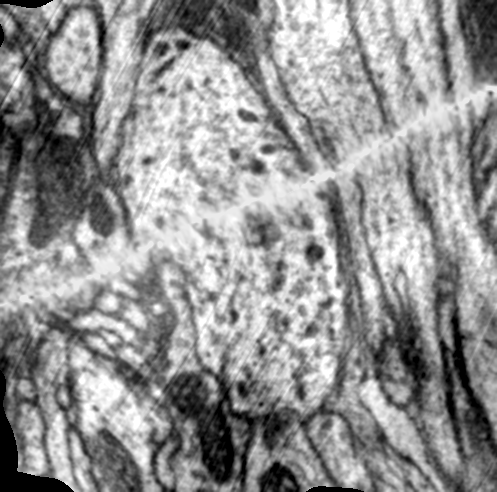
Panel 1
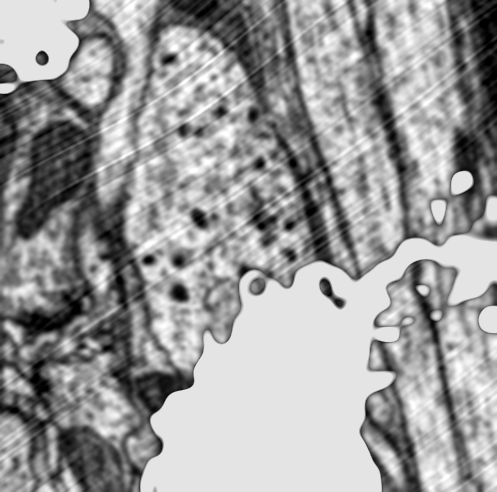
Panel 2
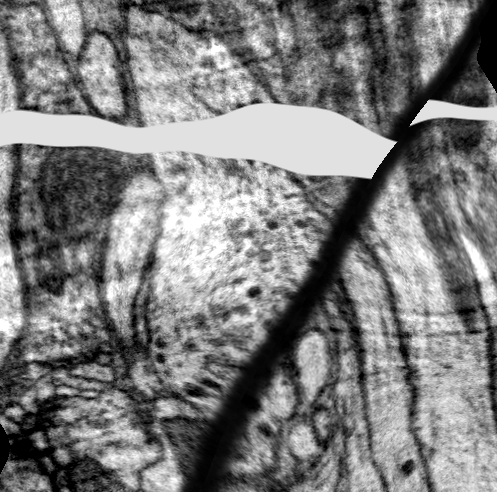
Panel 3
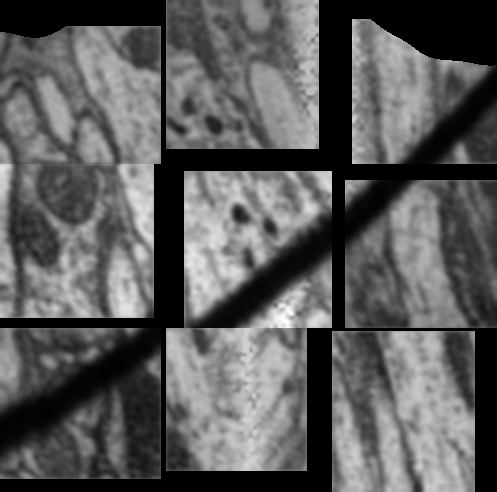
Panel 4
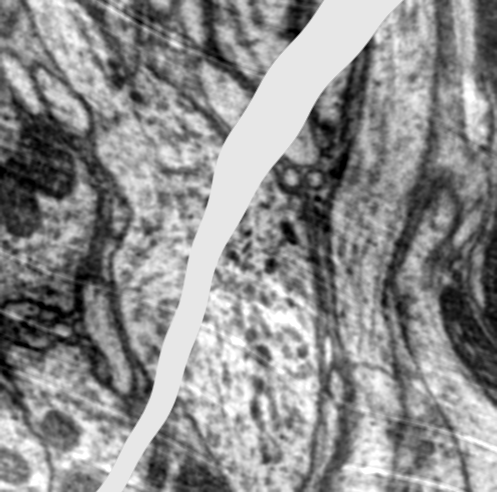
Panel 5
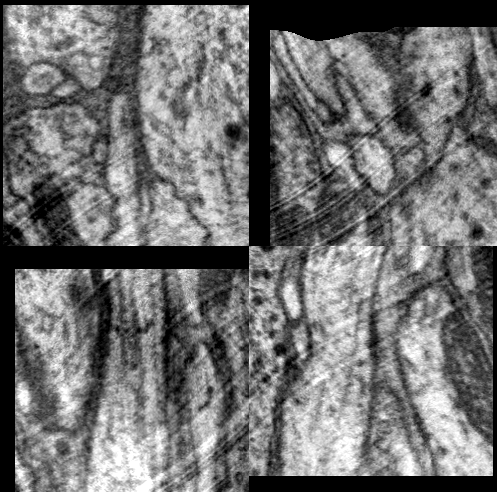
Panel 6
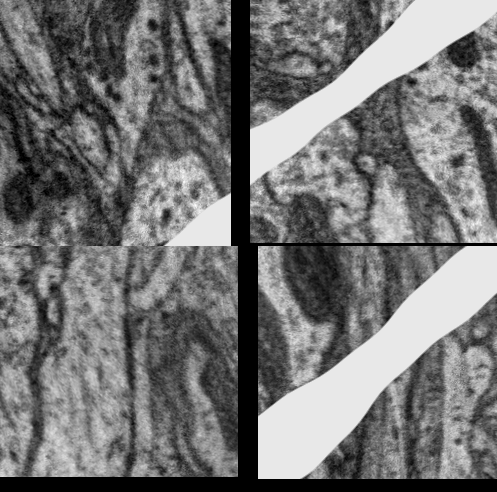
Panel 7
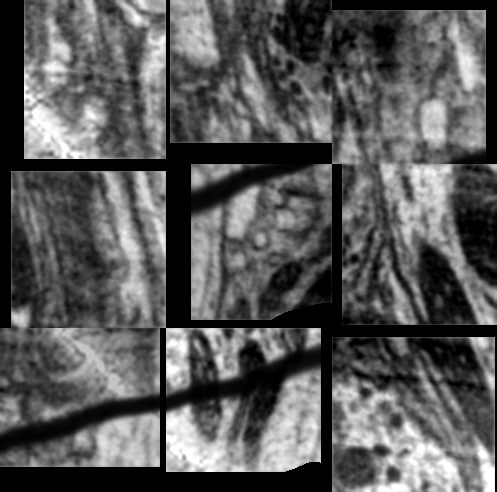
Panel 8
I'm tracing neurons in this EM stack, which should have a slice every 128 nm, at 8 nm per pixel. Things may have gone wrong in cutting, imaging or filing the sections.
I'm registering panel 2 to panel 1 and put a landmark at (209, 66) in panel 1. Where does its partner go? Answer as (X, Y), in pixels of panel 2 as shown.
(222, 69)

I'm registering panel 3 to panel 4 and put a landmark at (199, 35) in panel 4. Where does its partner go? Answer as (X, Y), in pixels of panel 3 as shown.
(219, 33)

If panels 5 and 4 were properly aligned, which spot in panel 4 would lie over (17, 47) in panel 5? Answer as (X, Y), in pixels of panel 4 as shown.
(70, 114)

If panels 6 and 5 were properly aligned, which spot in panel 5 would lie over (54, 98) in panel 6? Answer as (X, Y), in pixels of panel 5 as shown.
(35, 331)

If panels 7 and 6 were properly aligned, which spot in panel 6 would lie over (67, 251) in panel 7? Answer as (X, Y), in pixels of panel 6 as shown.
(305, 258)

